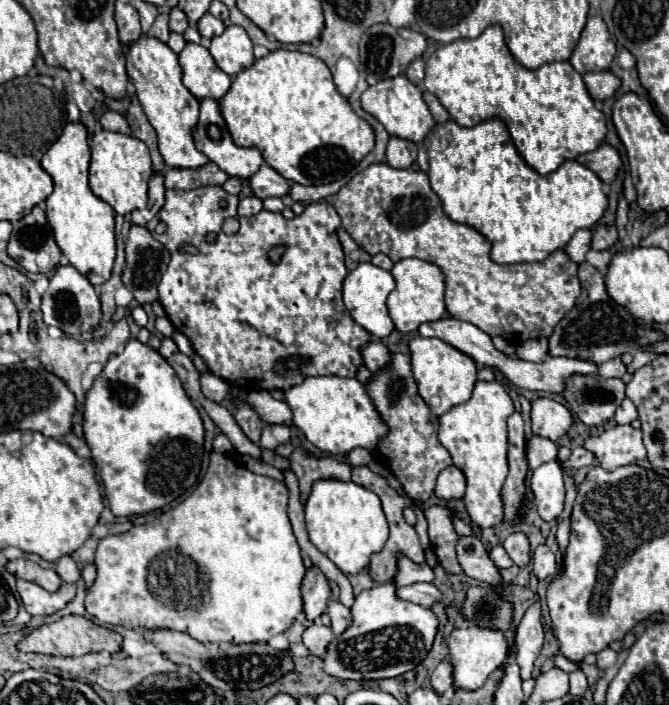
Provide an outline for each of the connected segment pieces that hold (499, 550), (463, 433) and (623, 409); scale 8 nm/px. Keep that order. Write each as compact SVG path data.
M503 545L493 547L493 549L489 551L489 557L491 557L491 559L493 559L493 563L495 563L497 567L501 567L501 569L507 569L507 567L511 567L511 565L513 565L513 559L507 555L507 551L503 549Z
M477 381L473 395L467 403L455 405L439 417L439 441L451 453L467 479L465 507L471 521L479 527L495 527L503 521L501 485L507 477L507 417L515 411L505 387L497 381Z
M625 399L625 401L619 405L617 413L615 413L615 421L617 421L617 425L627 425L627 423L631 423L633 419L637 419L637 407L633 405L631 399Z

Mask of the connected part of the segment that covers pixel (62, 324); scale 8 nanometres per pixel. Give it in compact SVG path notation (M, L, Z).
M71 265L57 267L55 275L49 279L49 289L43 295L43 321L45 325L59 327L69 337L81 337L85 331L93 331L99 327L101 321L101 301L95 293L93 285L87 281L87 277L79 275L77 269Z

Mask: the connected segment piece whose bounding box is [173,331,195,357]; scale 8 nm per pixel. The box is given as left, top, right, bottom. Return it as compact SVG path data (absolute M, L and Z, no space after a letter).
M175 331L175 333L173 333L173 341L177 343L177 347L179 347L179 351L181 351L181 353L185 353L185 355L193 357L193 353L195 353L195 351L193 351L193 347L191 347L189 339L187 339L181 331Z

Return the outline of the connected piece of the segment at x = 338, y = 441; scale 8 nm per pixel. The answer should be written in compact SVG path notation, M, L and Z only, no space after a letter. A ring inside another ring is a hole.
M339 375L307 377L301 385L285 391L285 401L293 411L295 427L317 449L329 455L347 455L355 447L375 451L379 441L389 433L389 427L375 409L367 387L357 379Z

